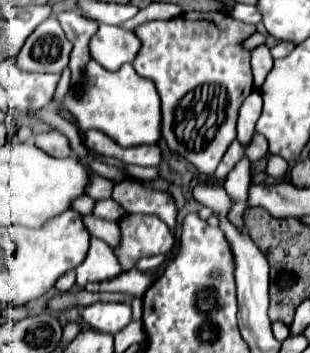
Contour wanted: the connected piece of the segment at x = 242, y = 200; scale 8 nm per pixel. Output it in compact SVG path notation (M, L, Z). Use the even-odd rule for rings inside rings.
M244 158L234 166L233 170L226 176L224 188L234 200L230 220L242 228L242 212L246 208L246 196L248 196L248 186L251 184L250 162Z

